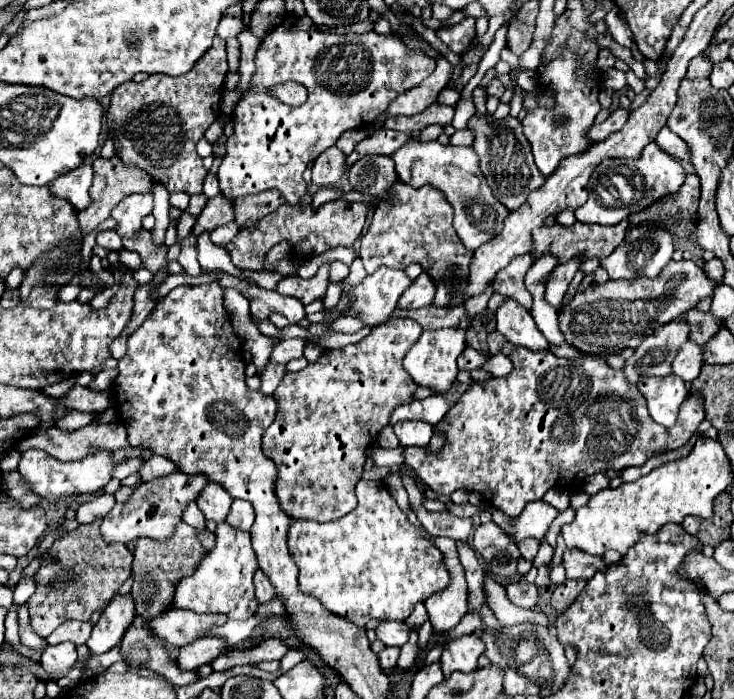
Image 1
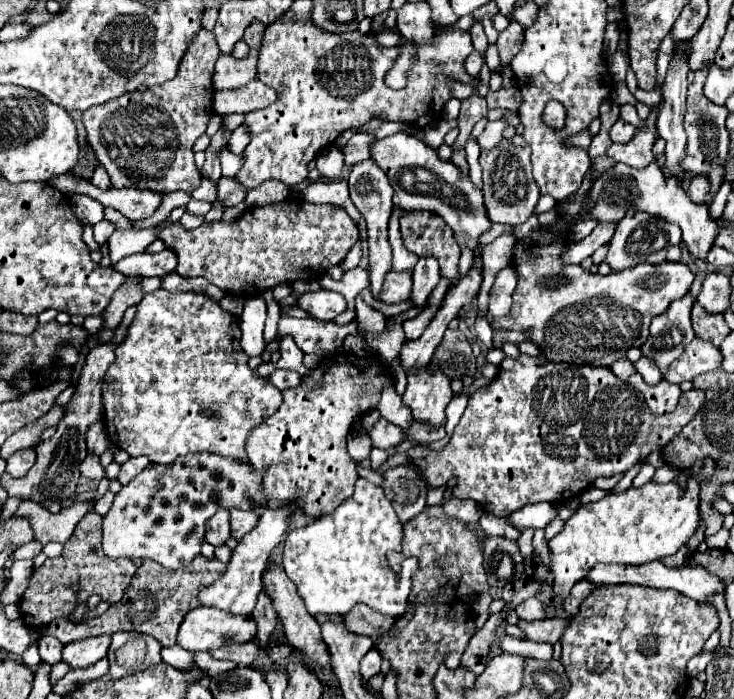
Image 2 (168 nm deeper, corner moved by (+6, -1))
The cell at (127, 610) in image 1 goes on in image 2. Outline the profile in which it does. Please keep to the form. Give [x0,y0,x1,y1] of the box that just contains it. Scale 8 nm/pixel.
[63,636,111,670]

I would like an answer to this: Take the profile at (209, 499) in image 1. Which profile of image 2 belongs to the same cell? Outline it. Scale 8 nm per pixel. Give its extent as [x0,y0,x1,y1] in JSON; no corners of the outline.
[205,510,231,546]

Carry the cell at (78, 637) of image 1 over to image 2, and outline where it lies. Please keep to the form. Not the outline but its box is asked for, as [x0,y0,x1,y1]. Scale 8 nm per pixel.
[45,556,225,646]

